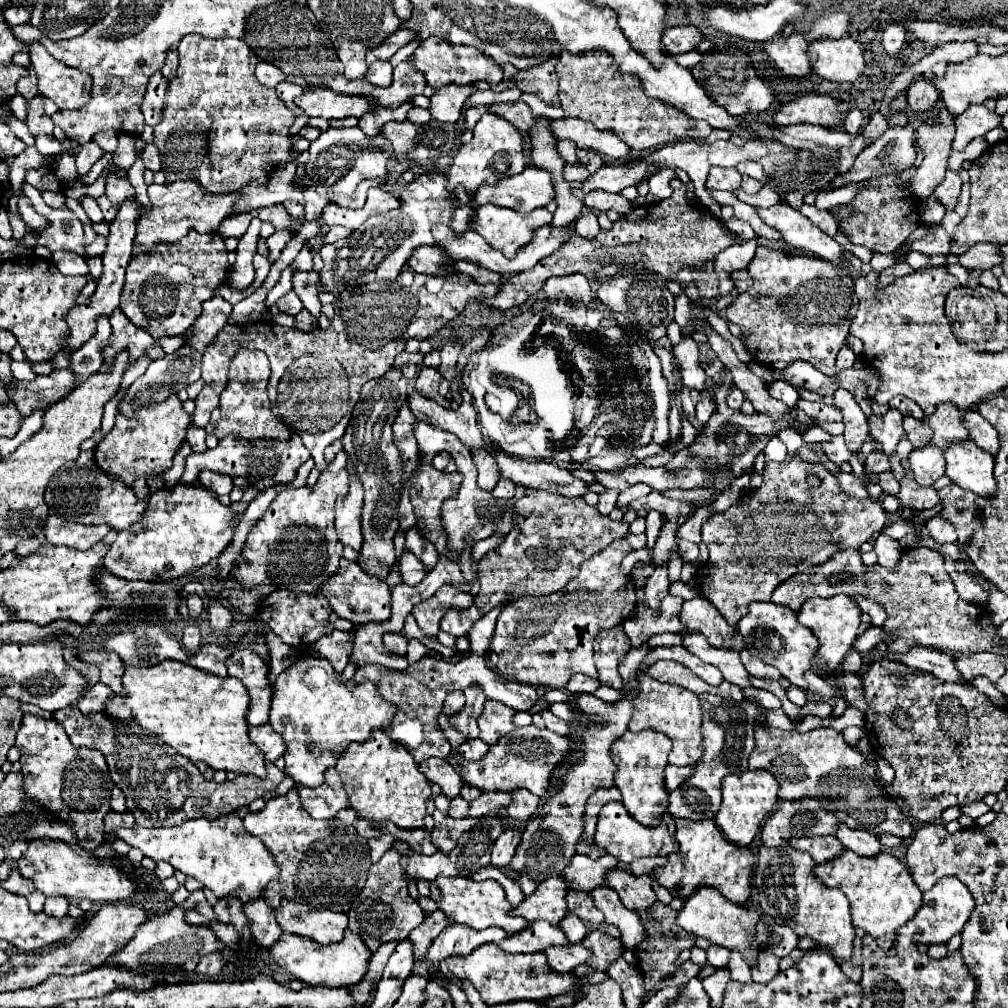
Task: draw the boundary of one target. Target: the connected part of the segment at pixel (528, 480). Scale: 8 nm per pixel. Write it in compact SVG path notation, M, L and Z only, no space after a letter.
M487 449L487 453L499 465L501 477L511 479L517 485L555 491L555 493L561 493L567 497L581 497L587 491L585 481L573 477L567 469L561 469L549 461L531 463L527 459L515 459L513 455L507 455L507 453L495 451L495 449L491 449L491 451Z

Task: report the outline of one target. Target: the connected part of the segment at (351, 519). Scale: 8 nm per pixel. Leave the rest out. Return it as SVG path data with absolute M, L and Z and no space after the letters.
M349 463L349 471L351 471L351 489L347 497L337 499L335 503L335 529L343 545L359 551L363 543L361 523L359 523L359 515L363 507L363 487L359 487L359 481L355 479L355 471L351 463Z

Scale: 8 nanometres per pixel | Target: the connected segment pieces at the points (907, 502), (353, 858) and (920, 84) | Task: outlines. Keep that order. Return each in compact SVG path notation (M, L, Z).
M905 469L905 477L901 479L901 491L897 495L903 507L921 511L931 509L939 503L939 496L933 487L921 487L913 481L913 475L909 469Z
M291 789L283 797L269 799L265 809L261 809L259 813L249 813L243 821L245 821L245 829L251 835L257 835L263 841L263 845L271 851L275 865L279 867L279 875L263 891L263 899L271 909L277 909L283 899L289 899L289 901L305 903L313 909L333 909L343 913L349 911L353 899L361 893L367 879L367 869L371 867L369 847L365 837L359 837L355 829L341 829L341 827L333 827L329 821L315 821L303 809L295 789Z
M919 75L907 89L907 103L917 113L925 113L933 109L933 103L937 99L939 99L939 91L935 83L925 75Z

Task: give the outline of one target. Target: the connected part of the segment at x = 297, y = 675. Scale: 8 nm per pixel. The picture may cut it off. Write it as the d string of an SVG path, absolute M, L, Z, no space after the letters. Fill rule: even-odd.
M303 657L297 659L291 667L279 673L275 679L275 693L273 693L273 703L271 703L271 715L269 723L275 733L279 733L287 745L285 751L285 773L295 779L295 783L307 785L307 787L317 787L325 779L325 771L329 767L335 767L335 761L343 753L343 749L353 743L353 741L367 741L373 729L383 729L391 723L395 715L395 707L391 703L383 703L379 699L379 693L375 691L373 683L341 683L335 677L333 667L329 665L327 659L323 657Z

